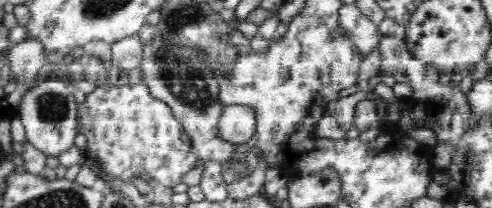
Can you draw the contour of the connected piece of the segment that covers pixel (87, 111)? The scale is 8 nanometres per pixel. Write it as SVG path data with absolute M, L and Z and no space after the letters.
M143 82L122 86L100 85L87 95L87 106L82 111L79 109L79 116L82 132L87 137L87 156L99 165L105 180L115 177L132 182L133 174L139 176L138 172L142 168L156 183L160 182L171 189L180 184L182 177L200 163L192 155L191 147L181 140L185 132L184 124L175 118L170 106L151 96Z

